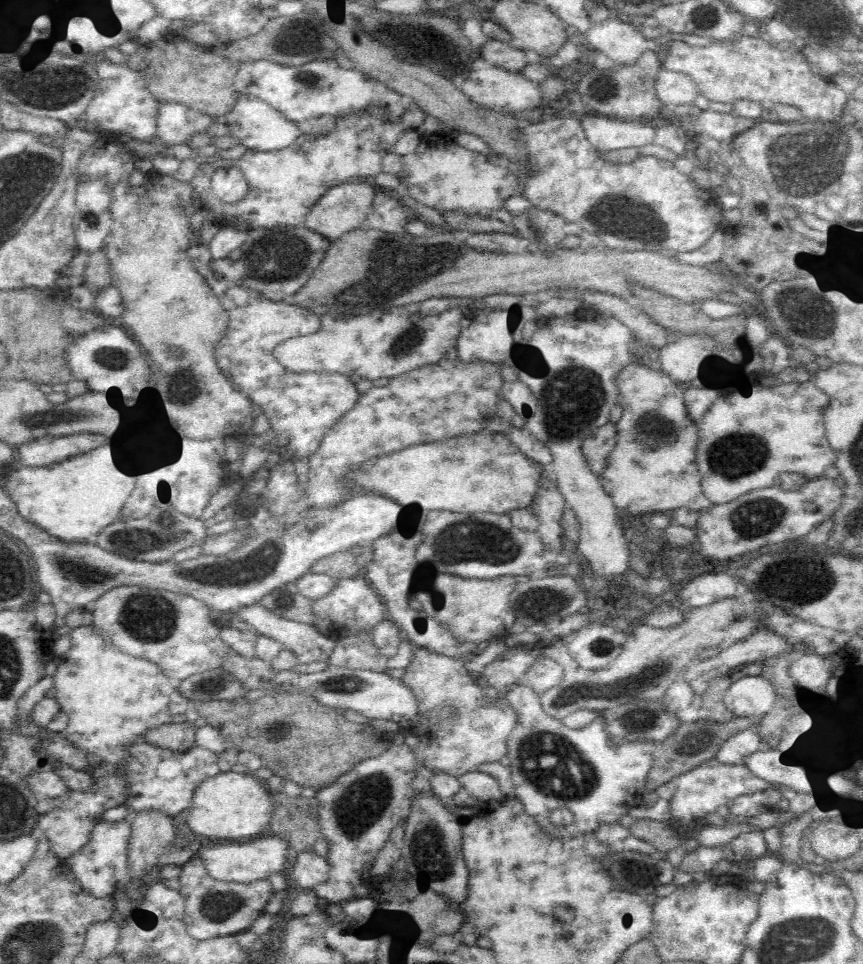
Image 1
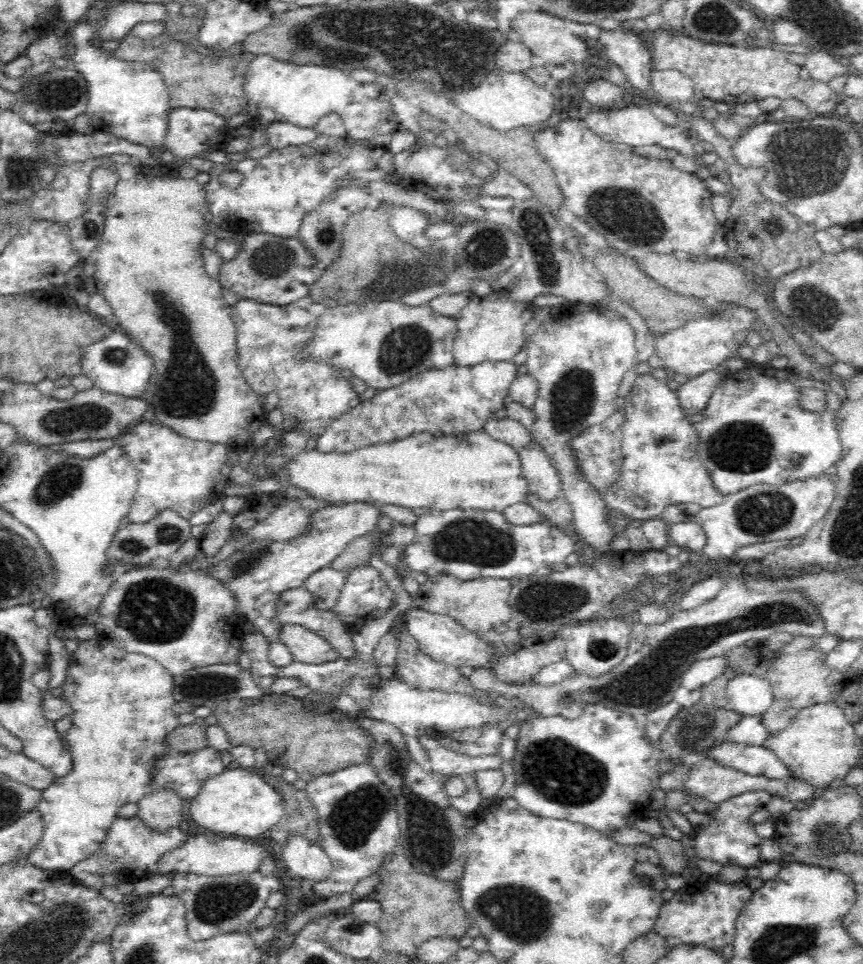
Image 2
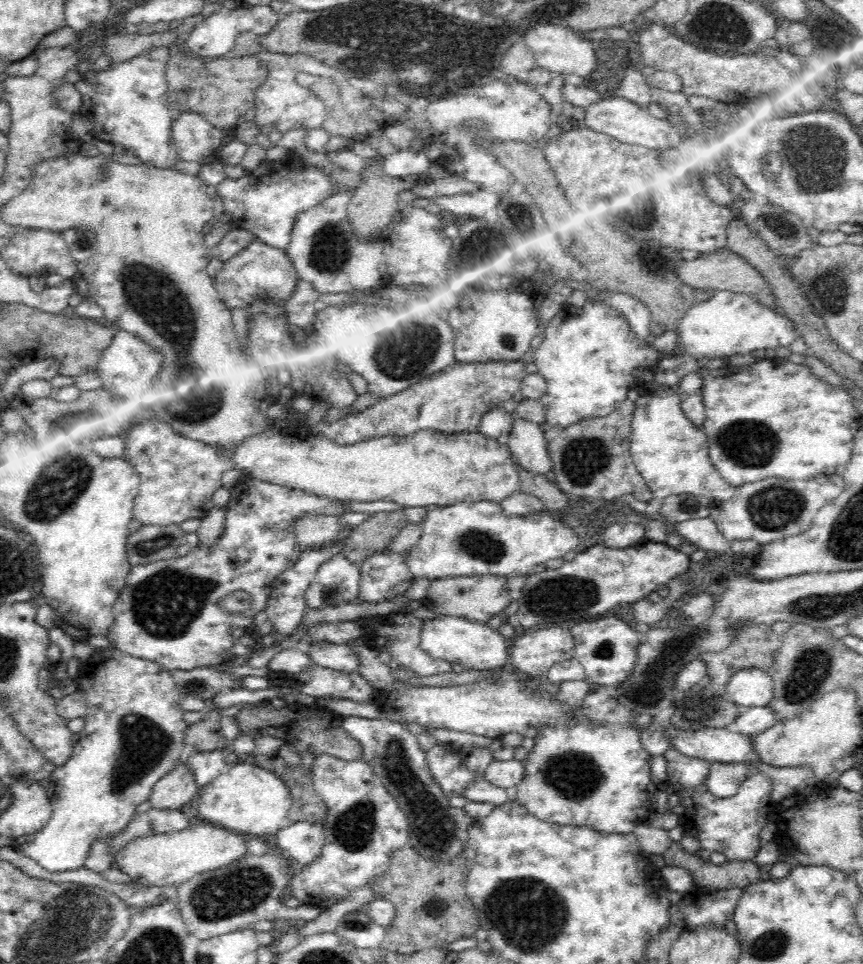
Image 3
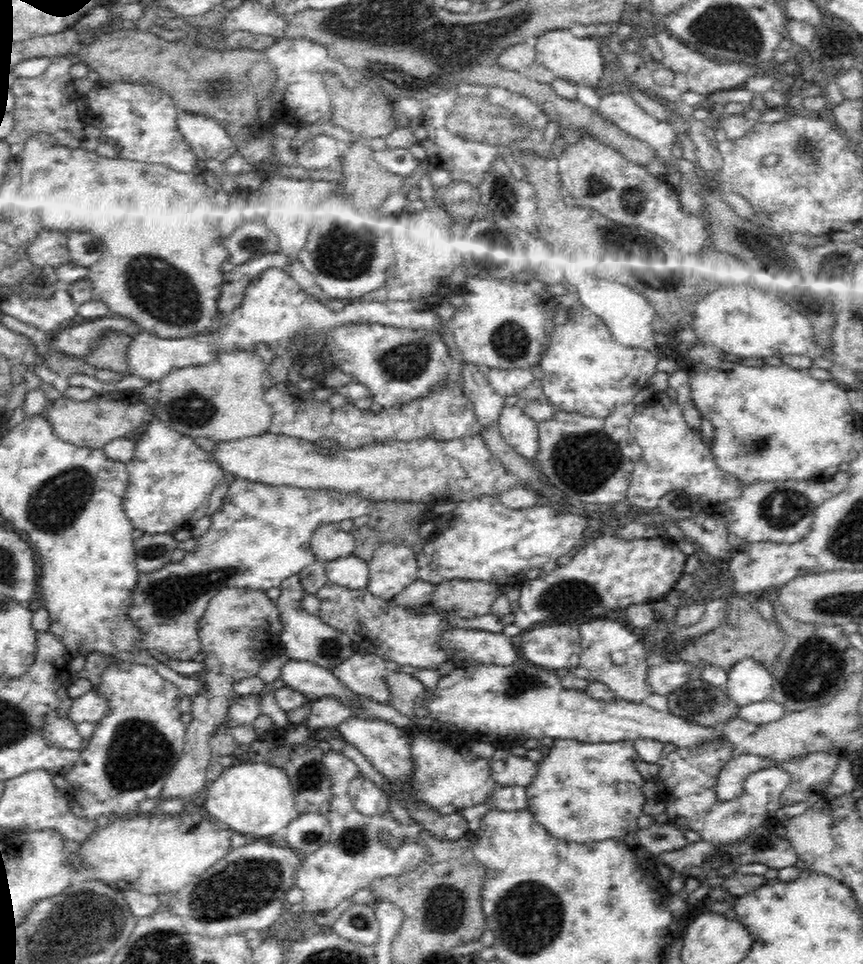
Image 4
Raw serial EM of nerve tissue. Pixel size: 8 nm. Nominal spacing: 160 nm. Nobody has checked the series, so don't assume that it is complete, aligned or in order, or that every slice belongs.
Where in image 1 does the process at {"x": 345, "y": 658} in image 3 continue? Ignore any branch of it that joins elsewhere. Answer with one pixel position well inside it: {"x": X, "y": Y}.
{"x": 306, "y": 642}

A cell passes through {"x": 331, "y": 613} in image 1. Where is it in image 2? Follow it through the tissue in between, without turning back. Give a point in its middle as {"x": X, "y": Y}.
{"x": 366, "y": 595}

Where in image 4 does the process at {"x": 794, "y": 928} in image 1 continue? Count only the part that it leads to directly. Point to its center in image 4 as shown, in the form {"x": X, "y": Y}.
{"x": 810, "y": 951}

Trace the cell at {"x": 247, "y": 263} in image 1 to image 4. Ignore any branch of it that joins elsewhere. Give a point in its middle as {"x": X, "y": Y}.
{"x": 235, "y": 284}

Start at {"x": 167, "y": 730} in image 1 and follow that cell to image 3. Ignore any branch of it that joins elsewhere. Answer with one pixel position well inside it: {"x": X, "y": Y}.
{"x": 206, "y": 735}

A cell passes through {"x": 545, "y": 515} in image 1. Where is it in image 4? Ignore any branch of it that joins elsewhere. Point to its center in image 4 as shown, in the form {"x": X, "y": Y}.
{"x": 518, "y": 431}

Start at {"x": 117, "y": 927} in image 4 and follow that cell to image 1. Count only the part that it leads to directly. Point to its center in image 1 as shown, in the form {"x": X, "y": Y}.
{"x": 28, "y": 931}

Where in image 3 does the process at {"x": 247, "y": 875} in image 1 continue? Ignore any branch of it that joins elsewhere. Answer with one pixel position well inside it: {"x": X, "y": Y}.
{"x": 170, "y": 859}

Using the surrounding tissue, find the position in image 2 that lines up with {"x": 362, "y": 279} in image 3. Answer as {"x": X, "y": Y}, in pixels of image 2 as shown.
{"x": 366, "y": 277}

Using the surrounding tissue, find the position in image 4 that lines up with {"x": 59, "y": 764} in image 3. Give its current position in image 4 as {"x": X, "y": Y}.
{"x": 60, "y": 767}

